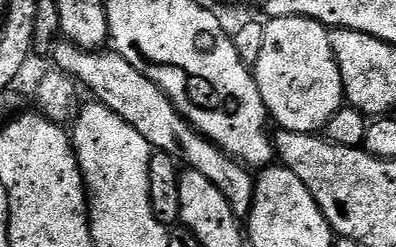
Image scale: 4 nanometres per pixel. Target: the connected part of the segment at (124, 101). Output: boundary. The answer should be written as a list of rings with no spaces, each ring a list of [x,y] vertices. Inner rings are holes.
[[[69,41],[63,42],[63,44],[63,47],[55,46],[52,51],[54,53],[53,66],[57,70],[65,72],[77,80],[86,91],[90,90],[94,94],[91,96],[108,109],[112,109],[112,113],[120,113],[120,117],[124,117],[124,121],[128,121],[128,125],[132,125],[132,129],[136,129],[140,133],[140,137],[144,137],[144,141],[148,141],[155,152],[165,153],[183,164],[186,162],[185,166],[189,170],[204,173],[204,177],[208,177],[208,181],[212,181],[212,185],[216,185],[216,189],[220,189],[220,193],[224,193],[224,201],[228,201],[228,205],[232,205],[234,215],[249,216],[254,196],[255,176],[239,160],[233,159],[232,156],[219,149],[211,139],[205,139],[198,131],[194,130],[190,126],[190,122],[176,109],[174,102],[155,83],[148,81],[148,77],[144,77],[144,73],[140,73],[132,65],[128,65],[128,61],[124,61],[124,57],[120,57],[110,49],[103,49],[99,52],[86,51],[83,47],[78,47]]]

